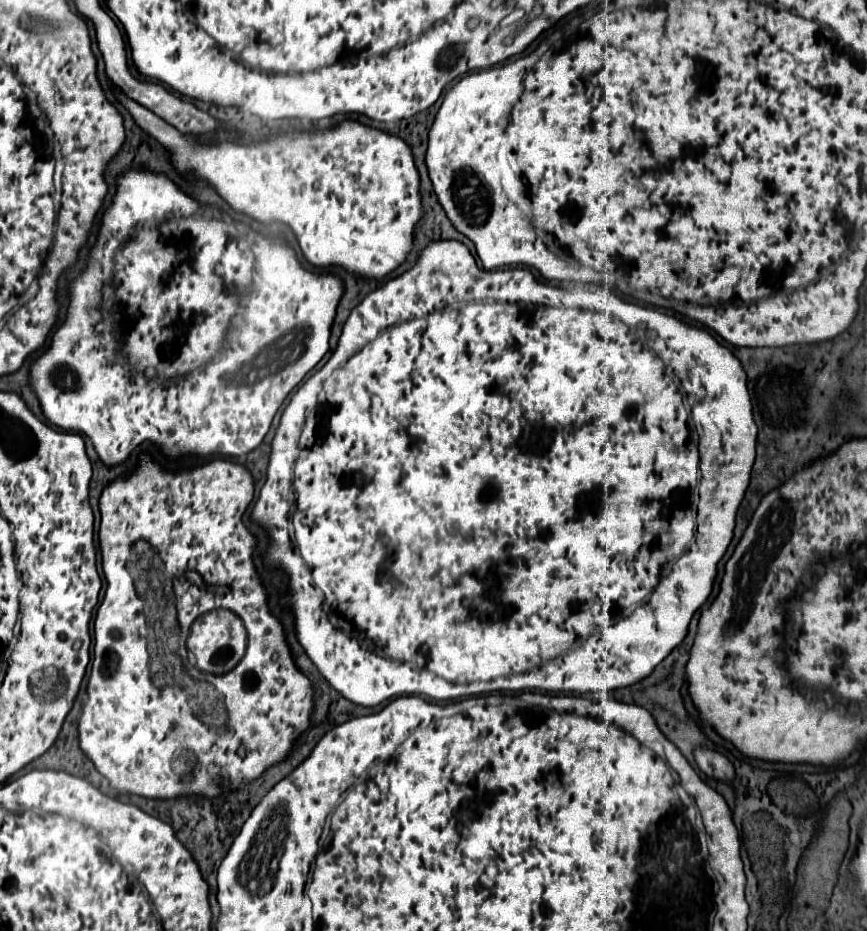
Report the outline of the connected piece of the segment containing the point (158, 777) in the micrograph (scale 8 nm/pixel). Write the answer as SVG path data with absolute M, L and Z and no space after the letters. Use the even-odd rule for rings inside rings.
M140 454L136 470L112 480L100 494L98 506L102 522L98 536L108 588L94 620L94 662L86 688L88 700L78 720L78 738L82 752L120 794L136 794L152 800L180 796L220 798L224 792L238 790L258 780L268 768L286 760L294 752L300 734L306 732L306 724L310 724L310 714L314 714L314 688L310 680L298 672L290 656L284 624L268 610L268 588L258 576L252 558L256 536L242 520L252 500L254 476L242 464L217 457L200 466L173 472L150 454ZM140 538L142 554L136 554L134 544ZM132 556L134 578L128 568L128 558ZM216 608L236 612L248 630L246 656L234 670L222 676L204 674L186 658L186 638L192 622L200 614ZM220 702L224 702L226 718L214 718L214 714L220 714Z

